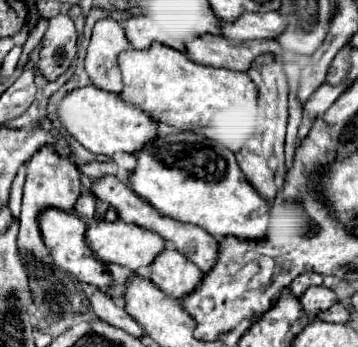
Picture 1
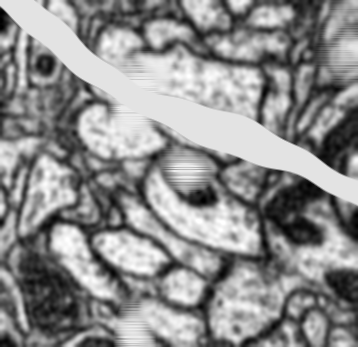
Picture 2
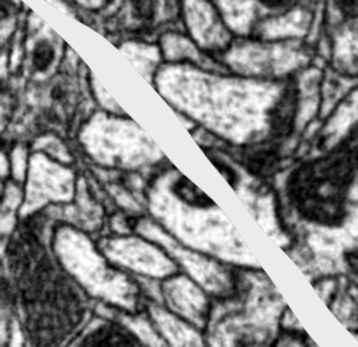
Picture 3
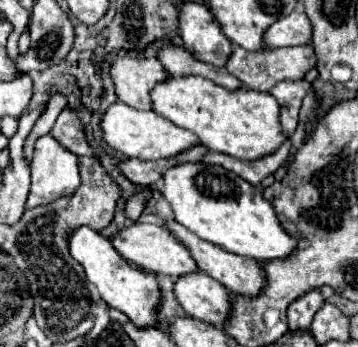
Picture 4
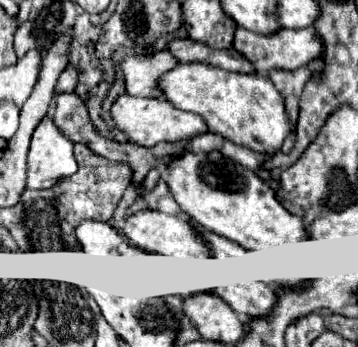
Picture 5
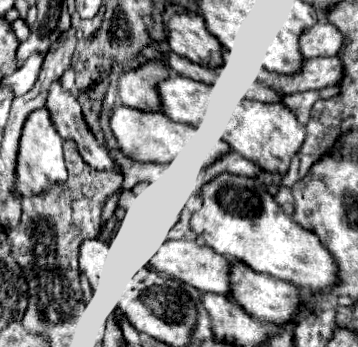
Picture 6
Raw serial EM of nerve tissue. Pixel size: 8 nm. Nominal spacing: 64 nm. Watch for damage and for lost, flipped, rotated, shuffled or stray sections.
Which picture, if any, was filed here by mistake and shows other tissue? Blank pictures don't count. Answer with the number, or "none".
none

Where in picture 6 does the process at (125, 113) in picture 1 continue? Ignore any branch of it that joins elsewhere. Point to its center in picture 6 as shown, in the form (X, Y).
(151, 137)

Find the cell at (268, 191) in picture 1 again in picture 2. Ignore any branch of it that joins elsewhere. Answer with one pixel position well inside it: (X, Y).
(246, 179)

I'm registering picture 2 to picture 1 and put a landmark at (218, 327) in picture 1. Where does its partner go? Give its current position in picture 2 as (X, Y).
(222, 327)

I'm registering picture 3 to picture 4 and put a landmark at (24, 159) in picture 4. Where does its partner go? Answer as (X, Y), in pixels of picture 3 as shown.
(17, 167)

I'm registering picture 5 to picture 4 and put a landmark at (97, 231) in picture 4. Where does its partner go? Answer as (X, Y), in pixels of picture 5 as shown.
(97, 216)

